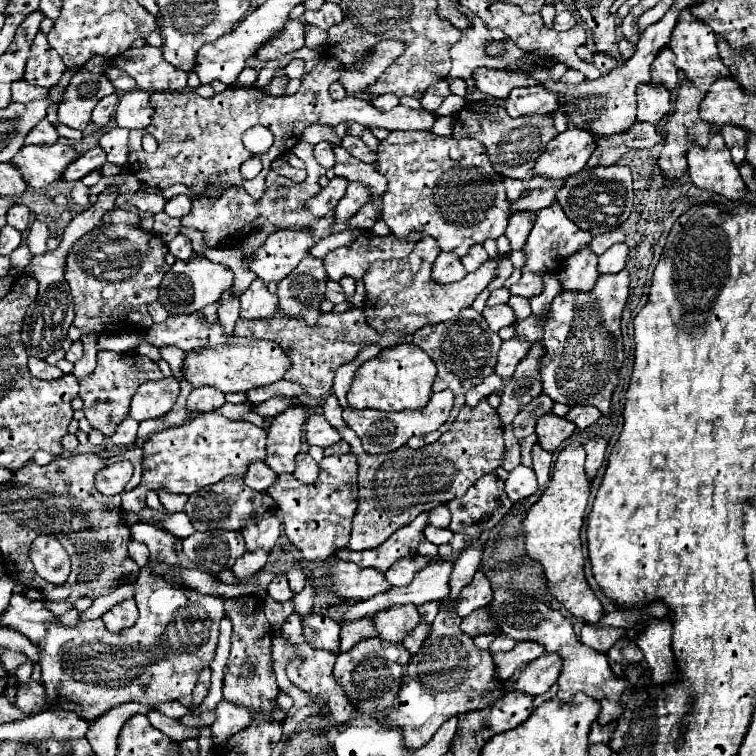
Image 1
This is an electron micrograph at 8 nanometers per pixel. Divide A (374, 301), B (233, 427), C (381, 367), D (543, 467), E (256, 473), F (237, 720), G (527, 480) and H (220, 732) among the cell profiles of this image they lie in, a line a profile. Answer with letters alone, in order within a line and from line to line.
A
B
C
D
E
F H
G

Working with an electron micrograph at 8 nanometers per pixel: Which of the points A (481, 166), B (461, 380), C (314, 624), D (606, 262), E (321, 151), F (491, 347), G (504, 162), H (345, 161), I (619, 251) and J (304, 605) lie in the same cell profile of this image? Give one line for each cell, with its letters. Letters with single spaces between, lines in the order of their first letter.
A
B F
C
D I
E
G
H
J

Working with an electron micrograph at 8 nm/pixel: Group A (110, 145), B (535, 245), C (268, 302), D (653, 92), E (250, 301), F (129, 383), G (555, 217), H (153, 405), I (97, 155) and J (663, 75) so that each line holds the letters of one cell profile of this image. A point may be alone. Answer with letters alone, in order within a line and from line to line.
A
B G
C E
D
F
H
I
J

